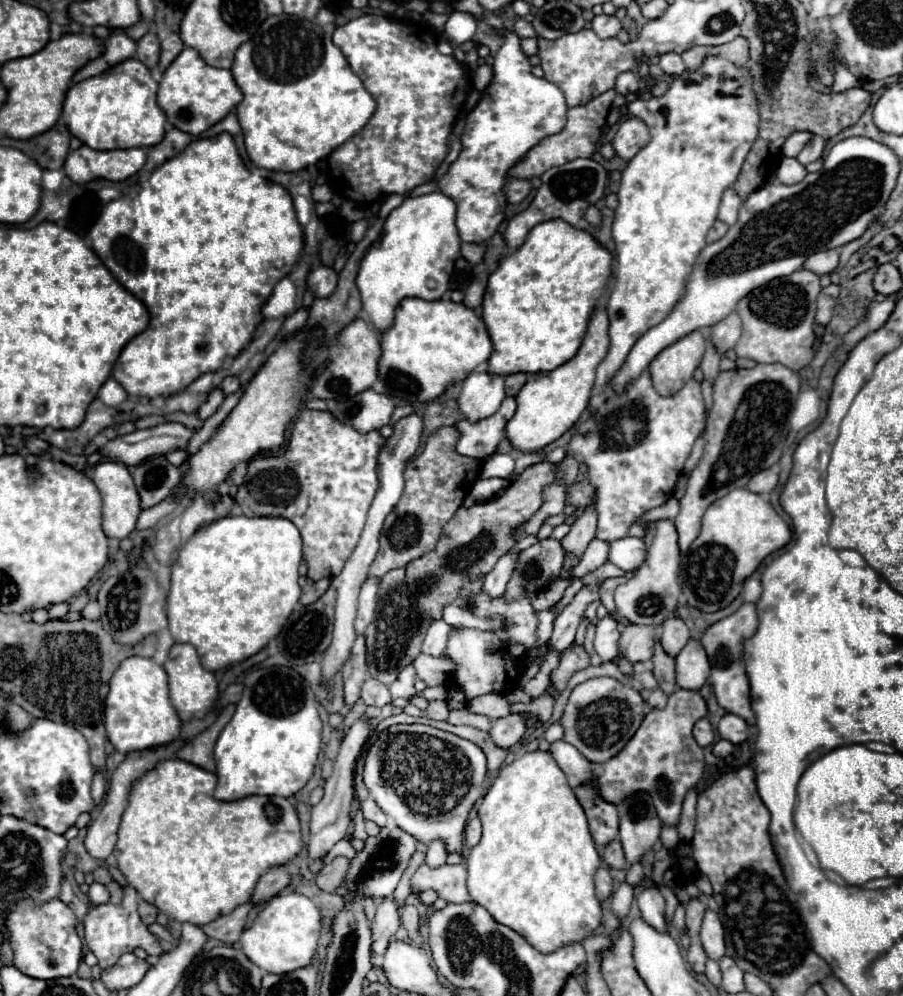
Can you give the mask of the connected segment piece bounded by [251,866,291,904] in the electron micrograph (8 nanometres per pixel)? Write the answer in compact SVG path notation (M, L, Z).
M275 866L275 868L269 868L257 882L255 886L255 892L251 896L253 904L263 904L267 902L269 898L277 896L283 888L287 888L291 882L291 876L289 872L285 870L285 866Z

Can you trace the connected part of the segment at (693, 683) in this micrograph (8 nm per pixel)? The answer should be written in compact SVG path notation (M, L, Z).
M689 640L675 658L677 686L685 690L699 690L709 678L709 660L703 646L697 640Z

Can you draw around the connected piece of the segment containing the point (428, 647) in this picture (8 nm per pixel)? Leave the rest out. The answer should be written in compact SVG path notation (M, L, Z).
M433 620L433 624L427 630L427 636L423 640L423 652L441 658L447 638L449 638L449 630L451 630L451 626L445 624L443 620Z

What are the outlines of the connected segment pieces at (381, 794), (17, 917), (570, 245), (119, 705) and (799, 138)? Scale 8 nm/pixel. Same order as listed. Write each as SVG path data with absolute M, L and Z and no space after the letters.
M395 724L385 728L369 746L363 764L363 784L377 806L387 816L391 816L401 830L409 832L419 842L443 838L447 844L447 852L461 852L467 814L473 808L475 800L483 796L487 772L485 764L485 754L481 752L481 748L477 748L477 744L469 740L423 724Z
M59 898L41 906L33 900L19 900L7 910L5 926L9 930L9 942L13 948L13 964L31 978L51 980L61 976L73 976L81 962L81 938L77 936L77 918L73 910Z
M547 220L547 222L541 222L537 224L523 246L519 246L515 252L511 252L499 266L497 270L489 276L489 284L487 284L487 290L485 290L485 300L481 304L481 318L485 320L487 324L487 330L489 330L489 336L491 336L491 342L493 342L493 354L489 358L489 372L491 374L501 374L501 376L509 376L509 374L515 374L515 372L525 372L525 374L537 374L537 372L549 372L549 370L555 370L557 366L565 364L567 360L571 360L575 356L575 352L579 350L581 346L581 340L587 332L587 324L591 320L591 314L597 306L597 300L599 296L605 292L607 288L607 282L611 278L611 254L607 248L603 248L589 232L585 230L579 230L571 224L565 224L565 220Z
M141 656L125 658L119 664L109 682L109 694L105 698L105 730L109 742L117 752L123 754L167 744L179 736L181 720L169 700L167 674L163 666Z
M793 132L781 146L781 156L797 156L801 148L811 140L811 132Z

